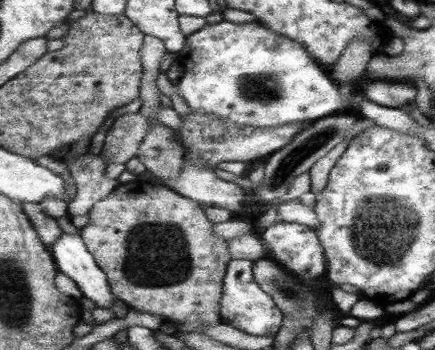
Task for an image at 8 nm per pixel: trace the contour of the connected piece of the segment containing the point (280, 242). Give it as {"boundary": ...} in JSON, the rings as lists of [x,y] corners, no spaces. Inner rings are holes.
{"boundary":[[[279,221],[261,236],[269,247],[269,255],[292,271],[302,282],[315,284],[321,275],[328,274],[328,257],[317,229],[305,224]]]}

